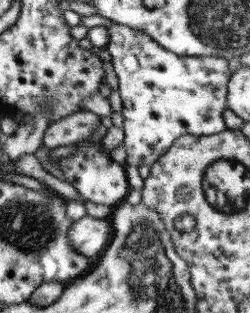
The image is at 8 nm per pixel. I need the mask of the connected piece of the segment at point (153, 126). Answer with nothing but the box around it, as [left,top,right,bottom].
[105,24,229,166]

